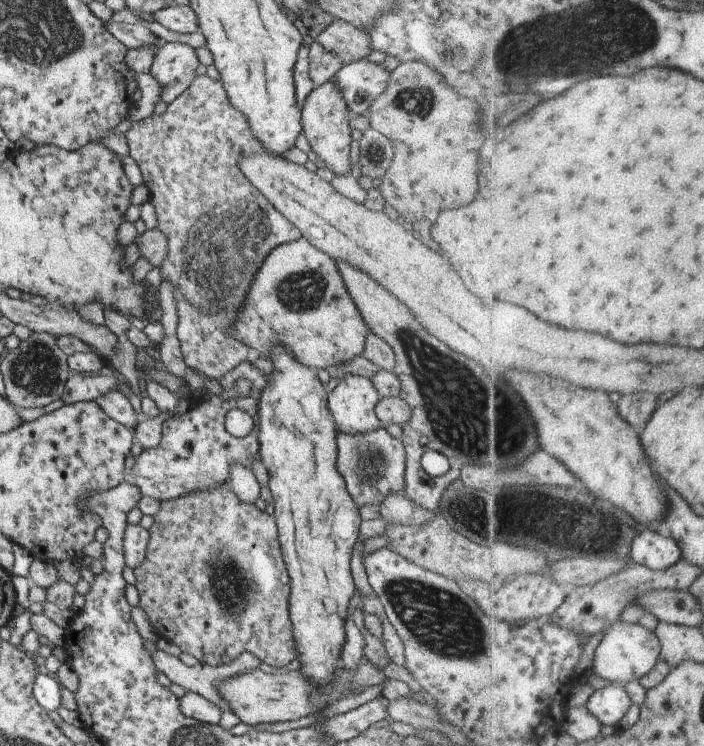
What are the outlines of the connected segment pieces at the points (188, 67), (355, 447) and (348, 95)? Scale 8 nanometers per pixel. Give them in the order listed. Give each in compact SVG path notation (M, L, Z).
M159 44L148 74L161 85L161 101L170 103L177 98L193 82L199 65L195 49L190 45Z
M384 428L356 435L336 432L336 469L357 508L363 504L379 506L385 497L404 488L405 451L401 439L389 435Z
M359 59L348 62L333 74L333 81L343 95L349 112L367 114L371 103L387 86L390 72L381 63Z

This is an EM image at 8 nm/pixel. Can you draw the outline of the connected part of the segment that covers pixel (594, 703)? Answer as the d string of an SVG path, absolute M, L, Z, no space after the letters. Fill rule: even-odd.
M613 684L594 691L585 705L603 724L614 727L625 718L631 704L627 690Z

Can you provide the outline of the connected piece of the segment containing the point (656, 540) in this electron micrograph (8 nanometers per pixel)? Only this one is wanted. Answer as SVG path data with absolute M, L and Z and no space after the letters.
M650 527L635 537L632 558L635 563L662 571L677 564L683 558L683 551L673 536L663 536Z

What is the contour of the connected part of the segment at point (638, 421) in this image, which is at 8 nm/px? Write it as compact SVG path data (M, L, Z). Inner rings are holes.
M643 389L628 391L626 394L622 394L618 409L620 410L620 415L635 430L643 432L646 424L653 416L653 412L661 406L659 402L659 394L655 391Z

